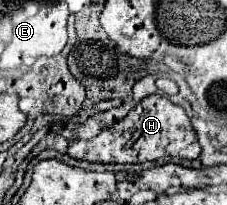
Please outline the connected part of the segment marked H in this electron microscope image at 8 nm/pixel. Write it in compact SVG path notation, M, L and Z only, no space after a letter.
M149 95L141 99L125 119L109 129L103 129L95 139L69 141L65 153L91 163L143 163L161 159L165 155L179 159L197 159L201 153L201 145L183 107L171 103L167 97Z

